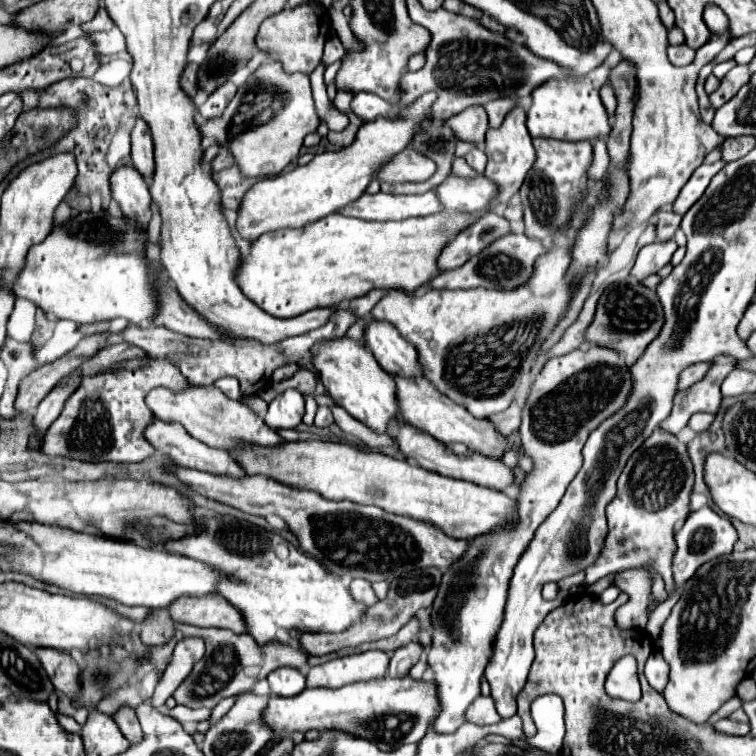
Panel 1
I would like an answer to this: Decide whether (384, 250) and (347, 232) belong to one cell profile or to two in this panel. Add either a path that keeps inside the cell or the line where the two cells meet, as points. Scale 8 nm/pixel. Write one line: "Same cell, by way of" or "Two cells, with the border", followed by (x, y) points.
Same cell, by way of (366, 240)

